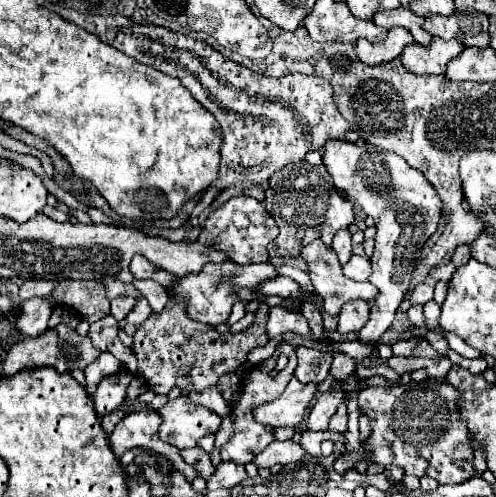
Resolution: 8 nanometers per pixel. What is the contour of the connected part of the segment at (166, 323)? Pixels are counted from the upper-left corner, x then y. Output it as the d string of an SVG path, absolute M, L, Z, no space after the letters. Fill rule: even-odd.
M169 300L161 312L153 312L133 336L133 352L139 360L139 374L145 376L151 390L157 394L169 394L171 388L181 388L183 392L203 392L217 384L219 376L233 372L245 364L247 354L253 348L261 348L269 342L265 332L267 306L261 304L257 318L251 328L239 334L219 334L207 324L187 318L183 302ZM145 334L145 336L143 336Z

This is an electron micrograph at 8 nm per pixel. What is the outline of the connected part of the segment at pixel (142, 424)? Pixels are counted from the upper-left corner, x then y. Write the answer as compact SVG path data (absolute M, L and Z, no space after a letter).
M141 410L141 412L133 412L127 414L113 430L113 434L109 436L111 440L111 448L113 454L117 458L121 458L127 450L133 448L151 448L155 452L167 454L167 458L175 464L175 468L185 474L187 480L195 478L195 470L183 462L183 458L179 456L179 450L167 442L163 442L159 438L159 424L161 424L161 416L155 410Z

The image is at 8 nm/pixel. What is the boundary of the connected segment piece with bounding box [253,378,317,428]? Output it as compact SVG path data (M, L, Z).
M291 378L283 394L271 402L265 402L263 406L255 406L253 416L259 424L271 428L295 426L297 422L301 422L309 400L315 396L315 390L315 382L301 384L297 378Z

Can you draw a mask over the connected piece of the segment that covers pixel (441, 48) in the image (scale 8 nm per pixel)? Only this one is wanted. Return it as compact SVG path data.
M433 38L429 48L423 48L415 42L411 46L407 46L407 50L403 50L403 54L401 54L401 62L409 72L419 74L419 76L445 74L447 64L455 56L459 56L461 50L463 50L461 42Z

